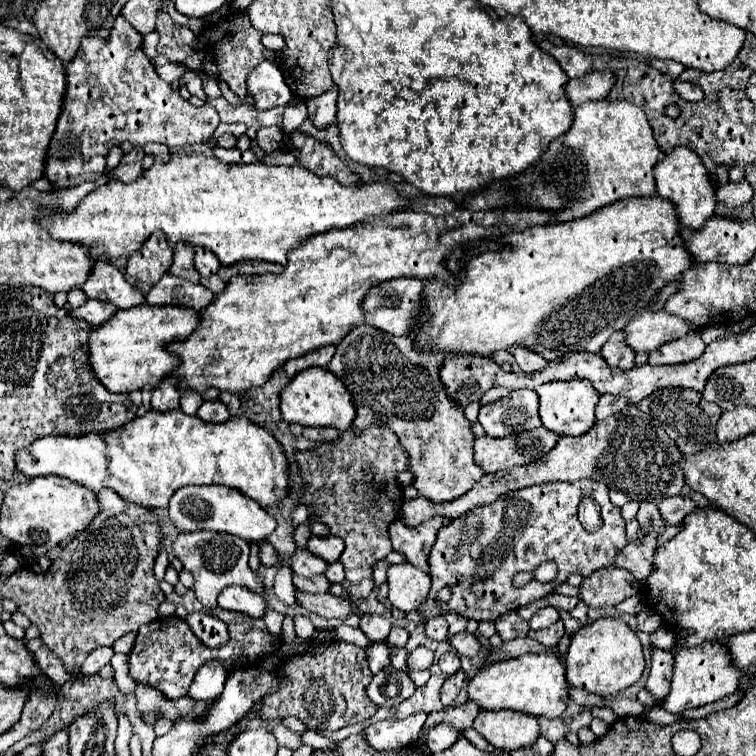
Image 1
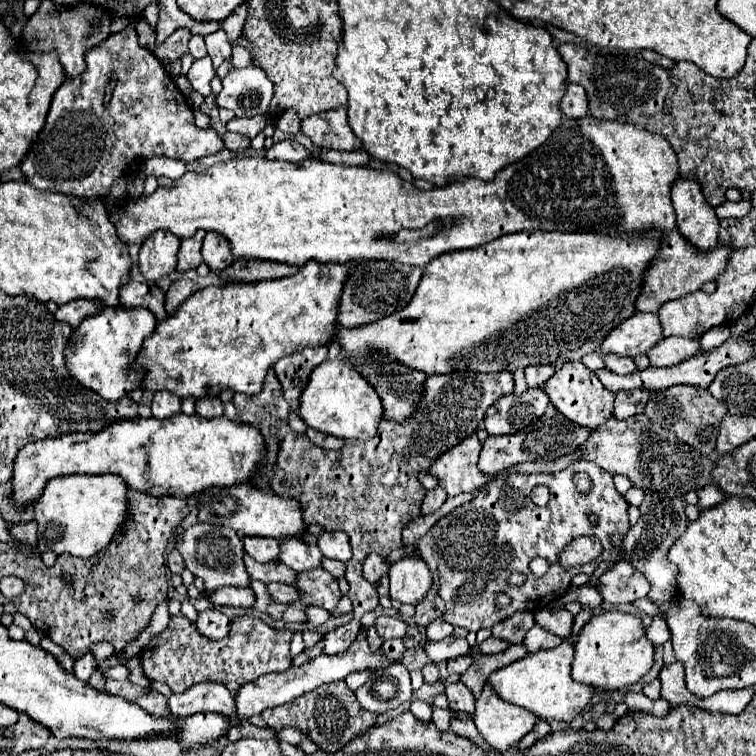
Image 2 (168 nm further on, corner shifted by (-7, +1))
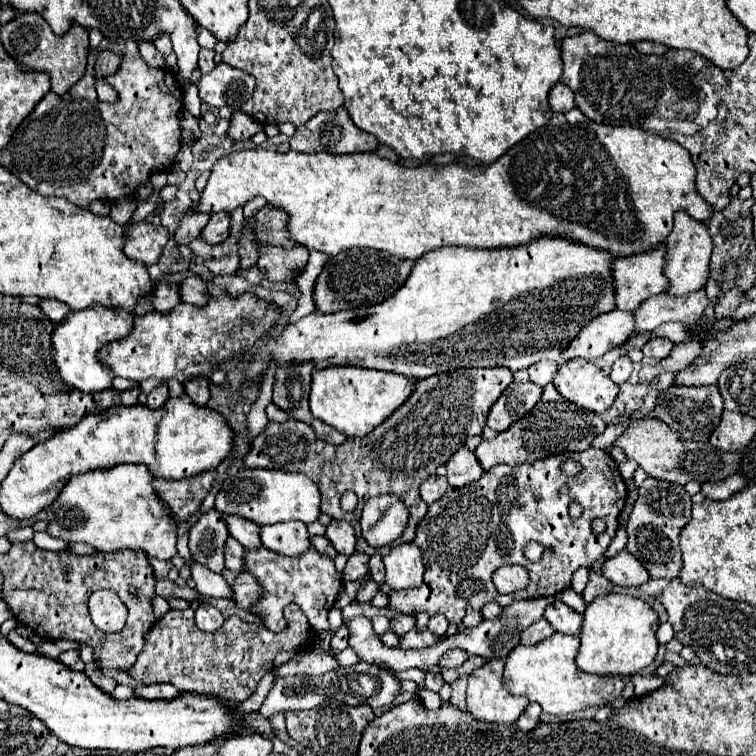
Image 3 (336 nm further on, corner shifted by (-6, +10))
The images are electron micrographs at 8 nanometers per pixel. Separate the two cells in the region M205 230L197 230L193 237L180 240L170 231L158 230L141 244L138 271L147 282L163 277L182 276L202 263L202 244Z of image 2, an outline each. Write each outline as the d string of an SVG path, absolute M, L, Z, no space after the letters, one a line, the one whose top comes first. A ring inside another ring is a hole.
M164 230L154 231L143 241L137 267L147 282L175 275L180 245L177 236Z
M197 230L193 237L181 240L179 254L177 254L177 275L182 276L186 271L195 269L204 261L202 257L202 244L205 235L205 230Z

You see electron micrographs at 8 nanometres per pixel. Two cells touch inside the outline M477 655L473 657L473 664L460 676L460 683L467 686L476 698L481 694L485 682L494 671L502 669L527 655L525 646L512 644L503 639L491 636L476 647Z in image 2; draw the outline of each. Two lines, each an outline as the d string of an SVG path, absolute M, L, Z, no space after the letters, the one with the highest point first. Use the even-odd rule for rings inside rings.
M491 636L488 639L485 639L483 643L478 643L477 651L485 655L498 655L502 651L506 651L508 647L512 646L512 643L509 643L503 639L496 639Z
M512 644L506 651L502 651L498 655L477 653L473 657L473 664L471 664L467 671L461 674L460 683L467 686L476 698L481 694L485 682L488 682L488 678L494 671L514 663L514 661L521 659L524 655L527 655L527 651L525 646L521 644Z

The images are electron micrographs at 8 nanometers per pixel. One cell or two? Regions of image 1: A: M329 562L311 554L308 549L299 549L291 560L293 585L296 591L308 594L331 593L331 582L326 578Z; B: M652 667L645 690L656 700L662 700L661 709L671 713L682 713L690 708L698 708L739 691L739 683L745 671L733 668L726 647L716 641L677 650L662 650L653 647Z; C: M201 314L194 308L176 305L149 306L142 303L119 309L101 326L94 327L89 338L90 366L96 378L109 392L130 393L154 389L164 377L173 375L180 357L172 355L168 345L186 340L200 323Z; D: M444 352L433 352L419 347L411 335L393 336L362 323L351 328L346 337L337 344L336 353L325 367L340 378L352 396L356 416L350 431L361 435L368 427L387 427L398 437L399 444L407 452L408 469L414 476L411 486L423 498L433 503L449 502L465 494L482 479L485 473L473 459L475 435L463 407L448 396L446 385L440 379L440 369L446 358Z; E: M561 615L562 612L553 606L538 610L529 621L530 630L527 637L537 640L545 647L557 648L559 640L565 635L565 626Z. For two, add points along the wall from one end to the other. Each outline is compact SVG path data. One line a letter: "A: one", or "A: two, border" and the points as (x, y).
A: two, border (293, 574), (296, 573), (303, 577), (324, 575)
B: two, border (674, 650), (670, 689), (662, 699)
C: one
D: one
E: two, border (560, 619), (558, 618), (547, 627), (530, 629)

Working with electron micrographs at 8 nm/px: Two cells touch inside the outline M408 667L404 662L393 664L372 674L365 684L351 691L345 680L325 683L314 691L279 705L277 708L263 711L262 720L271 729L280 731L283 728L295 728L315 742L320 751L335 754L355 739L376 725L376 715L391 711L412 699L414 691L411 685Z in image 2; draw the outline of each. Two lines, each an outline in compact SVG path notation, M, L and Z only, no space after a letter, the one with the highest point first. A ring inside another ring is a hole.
M404 662L375 672L365 684L354 691L357 704L377 715L410 701L414 691L409 675Z
M345 680L325 683L314 691L261 713L262 720L271 729L280 731L283 728L295 728L315 742L320 751L335 754L355 739L376 725L376 714L367 711L357 704L355 693L347 687Z

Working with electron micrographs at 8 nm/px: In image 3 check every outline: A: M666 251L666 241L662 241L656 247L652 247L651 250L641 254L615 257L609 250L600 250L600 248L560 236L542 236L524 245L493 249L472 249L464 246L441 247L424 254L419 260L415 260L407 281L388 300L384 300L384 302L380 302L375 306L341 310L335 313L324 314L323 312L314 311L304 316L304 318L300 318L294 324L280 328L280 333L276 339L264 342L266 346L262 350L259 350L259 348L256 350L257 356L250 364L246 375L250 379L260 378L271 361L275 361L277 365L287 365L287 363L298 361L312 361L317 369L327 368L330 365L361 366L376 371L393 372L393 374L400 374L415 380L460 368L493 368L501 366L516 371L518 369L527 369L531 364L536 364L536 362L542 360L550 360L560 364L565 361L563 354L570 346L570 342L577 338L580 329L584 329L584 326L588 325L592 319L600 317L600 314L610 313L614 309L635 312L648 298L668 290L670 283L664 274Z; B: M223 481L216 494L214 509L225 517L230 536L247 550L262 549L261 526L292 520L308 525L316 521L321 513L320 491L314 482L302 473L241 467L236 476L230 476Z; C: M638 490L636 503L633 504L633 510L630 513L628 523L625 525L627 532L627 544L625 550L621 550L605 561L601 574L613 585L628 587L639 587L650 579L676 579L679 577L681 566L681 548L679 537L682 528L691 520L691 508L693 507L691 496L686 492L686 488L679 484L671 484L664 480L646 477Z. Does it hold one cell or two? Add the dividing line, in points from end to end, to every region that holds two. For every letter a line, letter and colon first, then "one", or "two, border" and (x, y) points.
A: two, border (617, 257), (611, 265), (615, 288), (614, 302), (617, 308)
B: two, border (225, 517), (235, 514), (251, 520), (260, 526)
C: two, border (625, 550), (631, 553), (645, 567), (651, 578)

